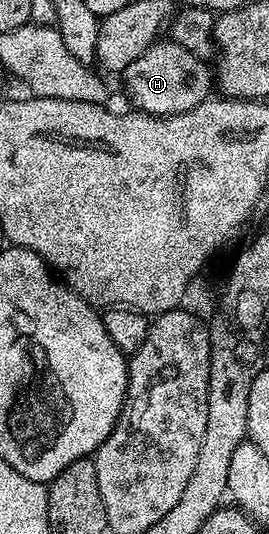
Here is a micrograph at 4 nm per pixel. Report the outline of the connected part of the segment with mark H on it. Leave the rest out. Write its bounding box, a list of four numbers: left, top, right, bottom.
[122,39,214,117]

